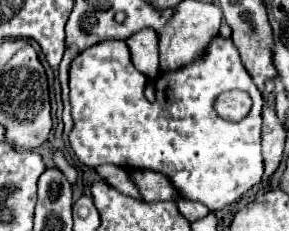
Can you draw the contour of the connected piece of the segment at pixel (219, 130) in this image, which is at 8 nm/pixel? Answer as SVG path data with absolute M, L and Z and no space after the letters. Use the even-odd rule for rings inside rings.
M220 34L210 40L204 54L192 64L178 68L174 72L162 74L156 80L156 102L150 104L144 98L144 76L131 61L126 42L104 40L79 54L70 66L70 104L74 128L68 134L70 148L84 166L116 164L128 170L152 170L164 174L174 190L186 198L208 206L212 212L238 200L246 190L260 182L264 164L260 154L260 108L262 96L254 86L250 74L242 66L238 48L234 48L232 38L222 38ZM226 90L244 90L252 98L252 108L246 118L230 122L214 112L214 100Z

